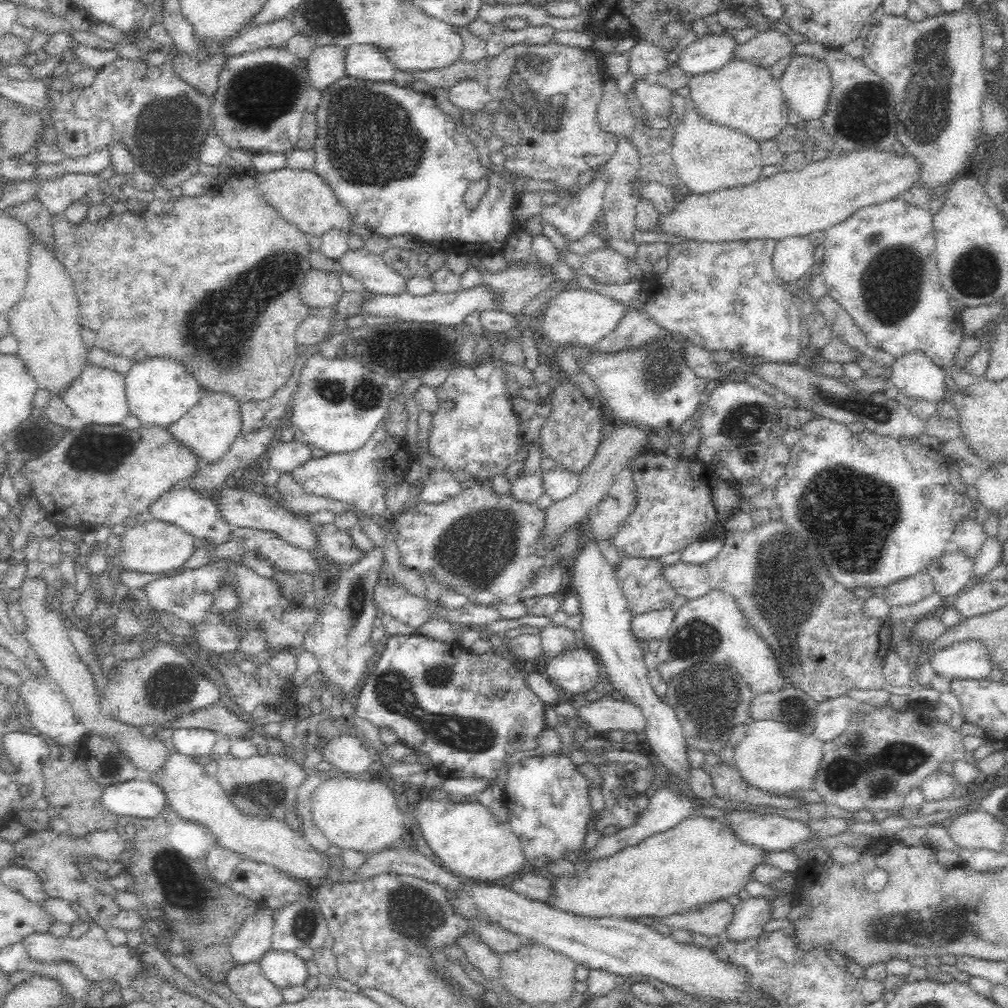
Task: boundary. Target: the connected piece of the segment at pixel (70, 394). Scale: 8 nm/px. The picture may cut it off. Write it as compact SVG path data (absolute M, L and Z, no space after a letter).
M88 363L81 376L71 384L61 398L70 407L74 416L82 416L86 425L118 425L128 416L128 398L126 395L125 375L104 367L95 367Z

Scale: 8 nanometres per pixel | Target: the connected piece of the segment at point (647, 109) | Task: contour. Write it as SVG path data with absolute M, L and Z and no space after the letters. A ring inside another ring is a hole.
M655 77L638 78L631 88L632 96L640 102L641 108L648 116L667 117L672 106L674 92L658 84Z

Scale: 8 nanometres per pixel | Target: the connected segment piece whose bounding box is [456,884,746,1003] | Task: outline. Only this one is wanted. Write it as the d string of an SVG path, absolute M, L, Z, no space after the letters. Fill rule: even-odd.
M480 884L470 887L471 895L466 893L459 896L459 908L461 912L465 912L467 916L474 915L474 908L479 906L483 908L486 914L490 915L492 920L499 922L506 930L512 931L522 938L542 944L550 950L560 952L569 956L578 965L583 965L588 969L599 968L600 970L608 970L615 975L632 976L632 974L646 975L651 980L658 979L663 983L671 984L679 989L697 990L703 996L719 996L723 1000L734 1000L736 998L742 1003L746 1003L742 994L742 988L746 984L744 970L740 967L734 967L726 964L714 953L710 953L706 947L700 947L696 944L680 943L673 939L672 935L665 936L664 934L650 929L648 925L642 924L639 920L624 919L617 916L600 916L590 917L582 916L581 914L572 914L565 910L558 910L550 904L526 898L510 888L501 887L500 885Z

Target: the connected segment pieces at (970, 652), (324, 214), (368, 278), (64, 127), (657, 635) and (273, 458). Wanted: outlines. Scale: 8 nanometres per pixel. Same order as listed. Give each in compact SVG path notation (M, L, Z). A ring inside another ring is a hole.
M974 642L954 644L946 650L936 652L929 660L935 675L954 679L984 679L991 672L985 649Z
M286 167L268 173L268 176L262 180L261 193L282 211L286 220L296 224L307 236L321 237L329 230L339 230L350 234L353 220L350 218L348 209L342 206L330 184L316 172Z
M359 249L349 251L341 260L343 270L349 272L368 292L374 294L408 293L408 278L386 264L381 255Z
M118 57L113 63L101 67L95 81L85 89L65 95L49 90L49 95L56 107L56 112L51 115L53 129L58 134L58 148L66 157L88 155L105 145L109 146L115 139L122 140L135 162L129 180L140 192L152 192L155 185L171 190L199 172L199 149L212 129L209 118L212 98L186 82L169 62L162 67L154 67L142 58L130 60Z
M669 608L644 612L633 616L634 635L644 643L661 640L674 624L680 609Z
M277 440L268 450L270 468L284 474L306 464L312 458L312 449L303 440L293 440L289 443Z

